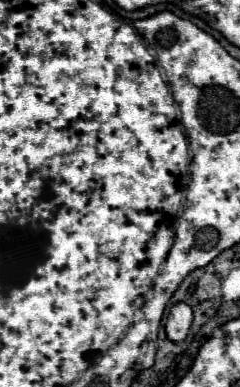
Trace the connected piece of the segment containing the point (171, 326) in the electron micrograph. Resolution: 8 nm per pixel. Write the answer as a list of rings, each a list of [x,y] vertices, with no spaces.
[[[186,302],[174,304],[166,322],[166,336],[172,342],[180,342],[186,338],[190,326],[192,326],[192,308]]]

